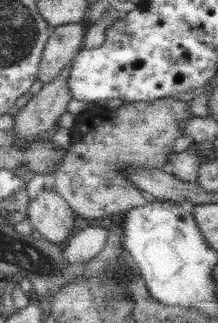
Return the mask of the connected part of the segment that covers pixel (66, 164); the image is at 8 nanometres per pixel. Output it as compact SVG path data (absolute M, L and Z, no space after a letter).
M161 98L151 101L125 102L110 110L94 108L76 116L71 146L54 171L54 190L80 217L91 220L108 215L122 215L142 205L145 196L126 177L131 166L151 166L162 170L168 155L175 154L169 141L184 135L183 123L194 117L187 101Z

